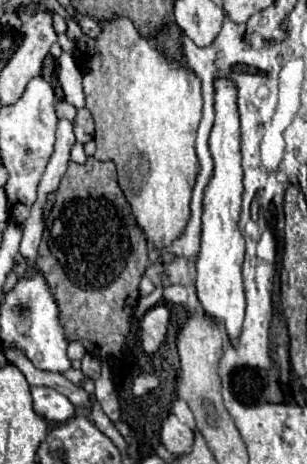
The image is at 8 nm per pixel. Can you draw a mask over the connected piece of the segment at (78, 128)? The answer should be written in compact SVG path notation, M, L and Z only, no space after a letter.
M87 108L77 111L73 130L76 140L80 143L86 143L93 138L94 121Z

